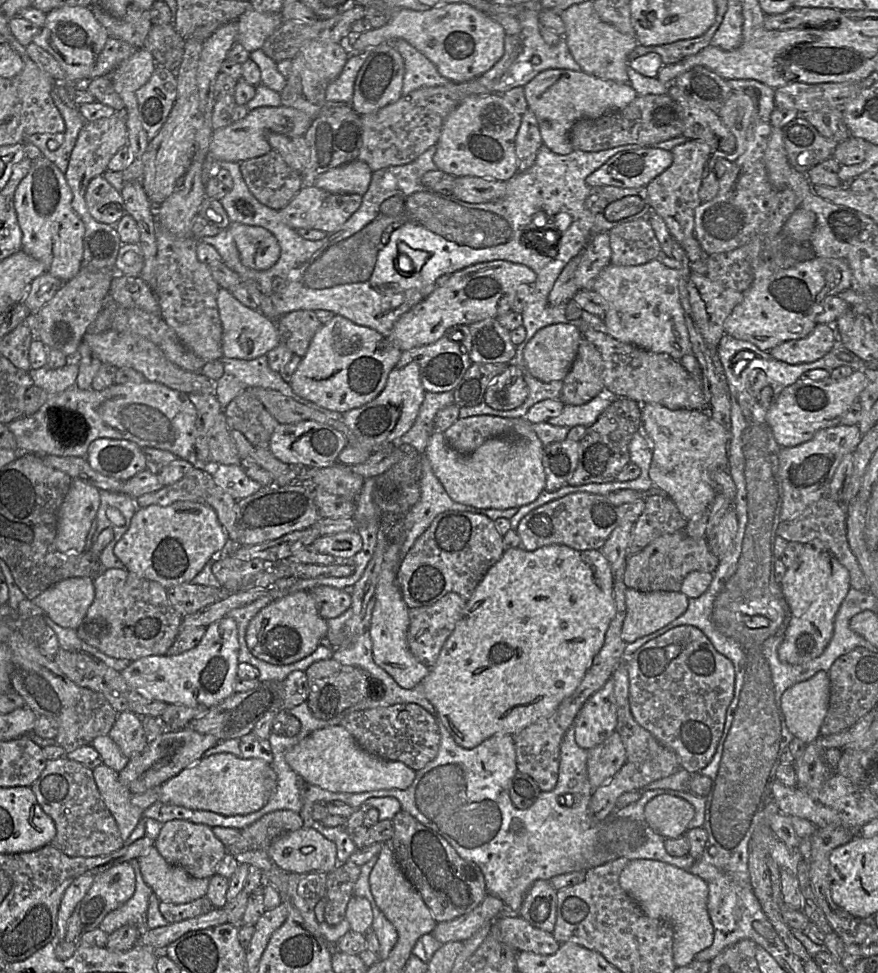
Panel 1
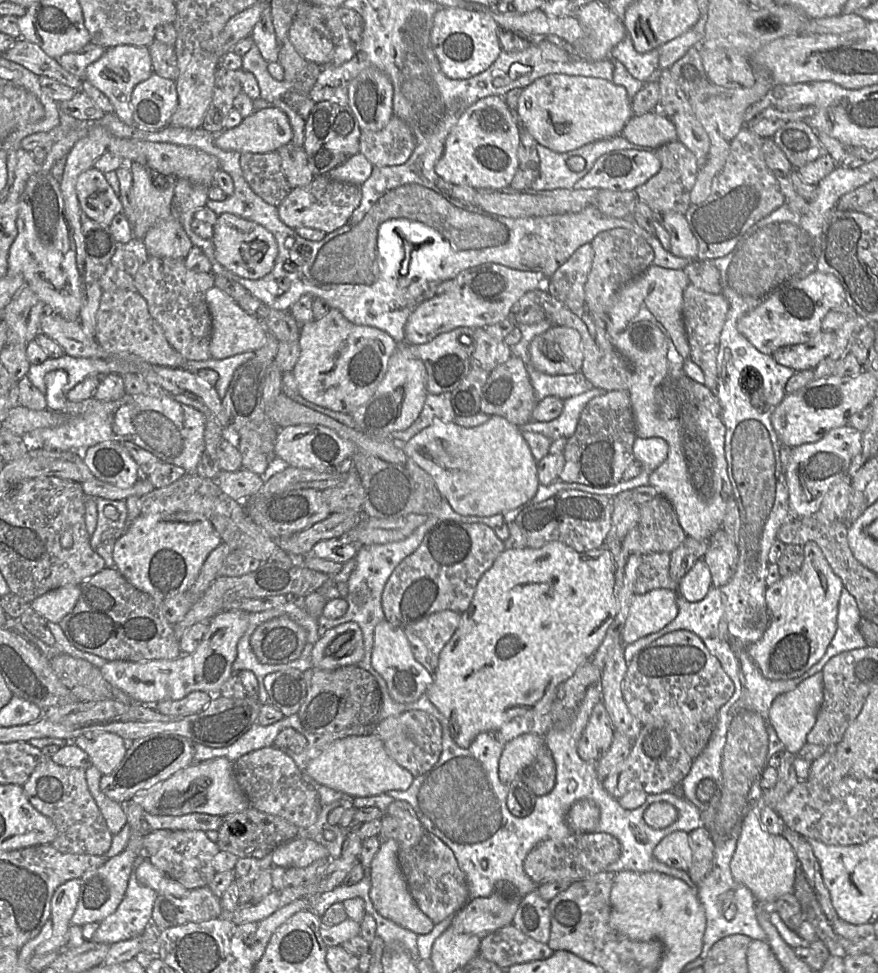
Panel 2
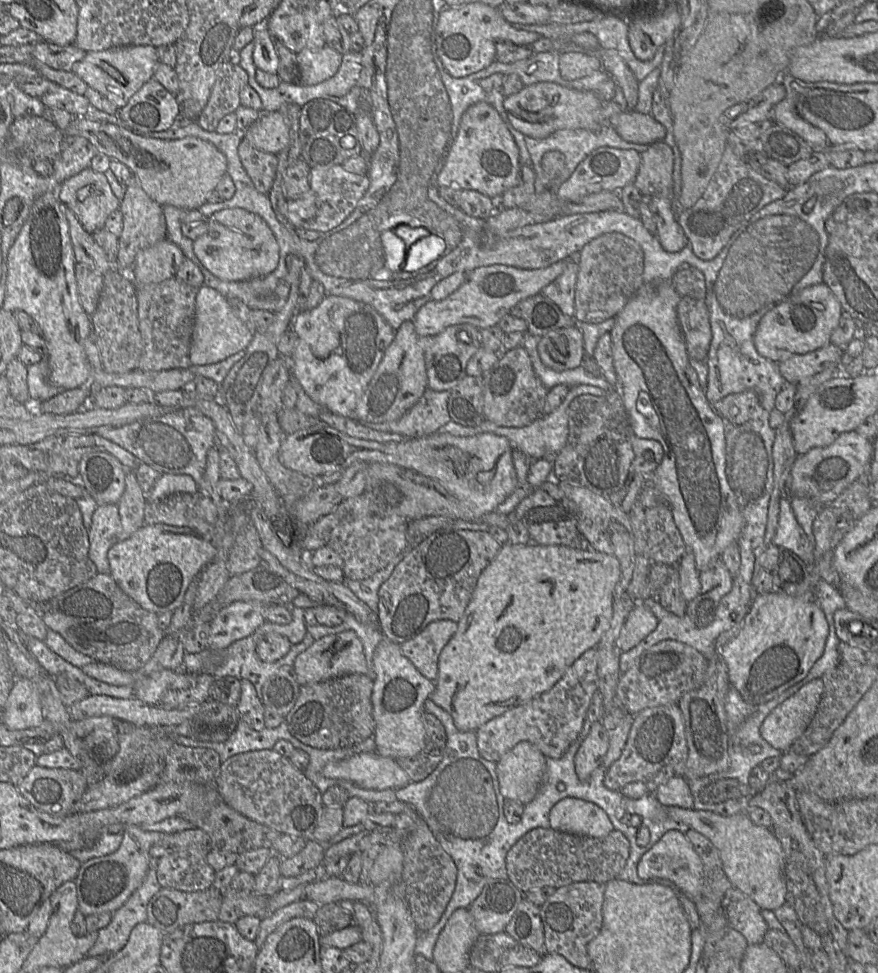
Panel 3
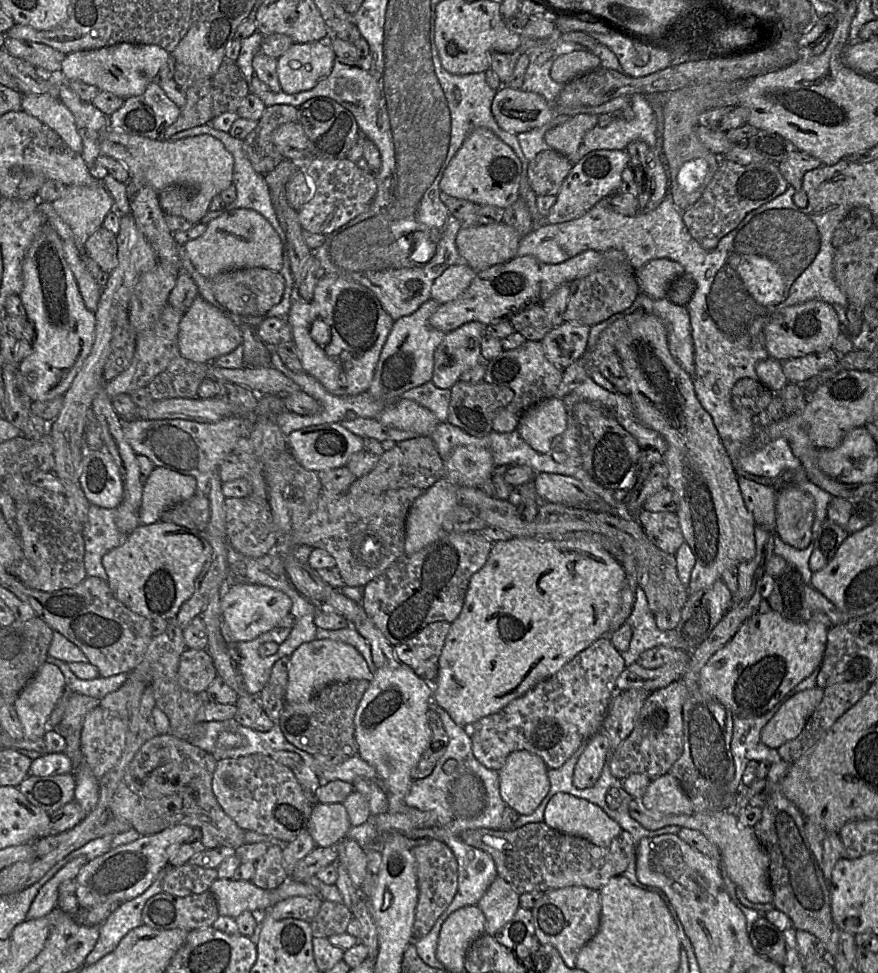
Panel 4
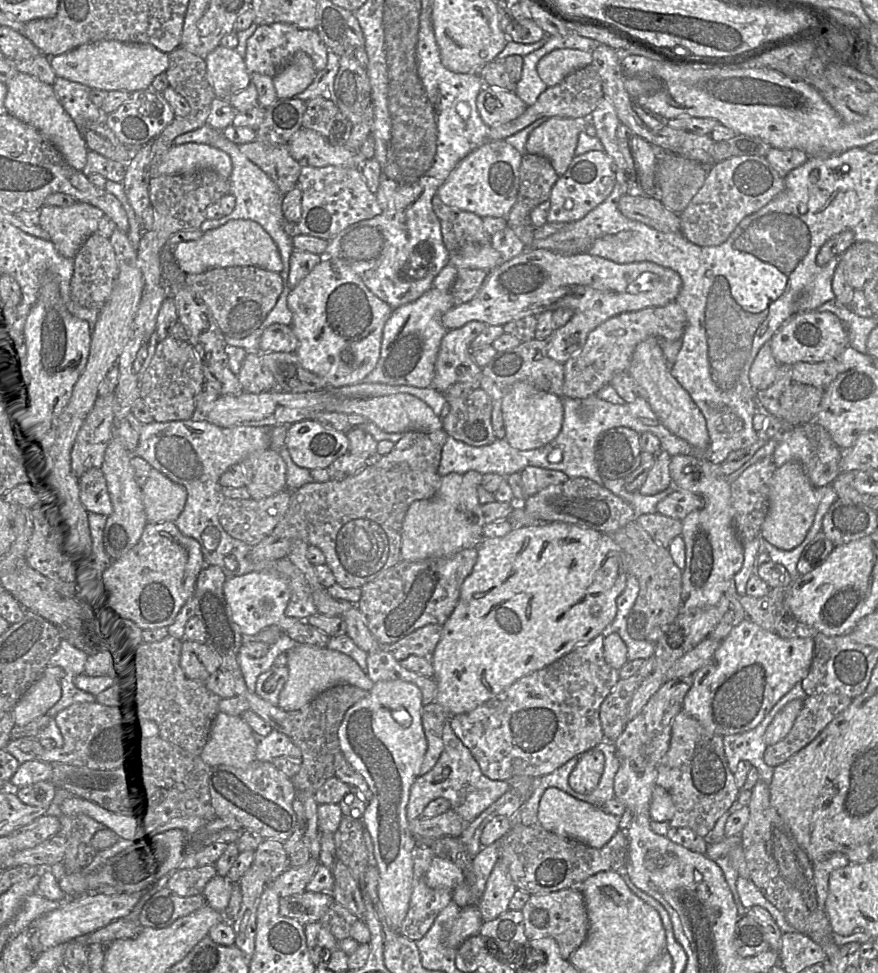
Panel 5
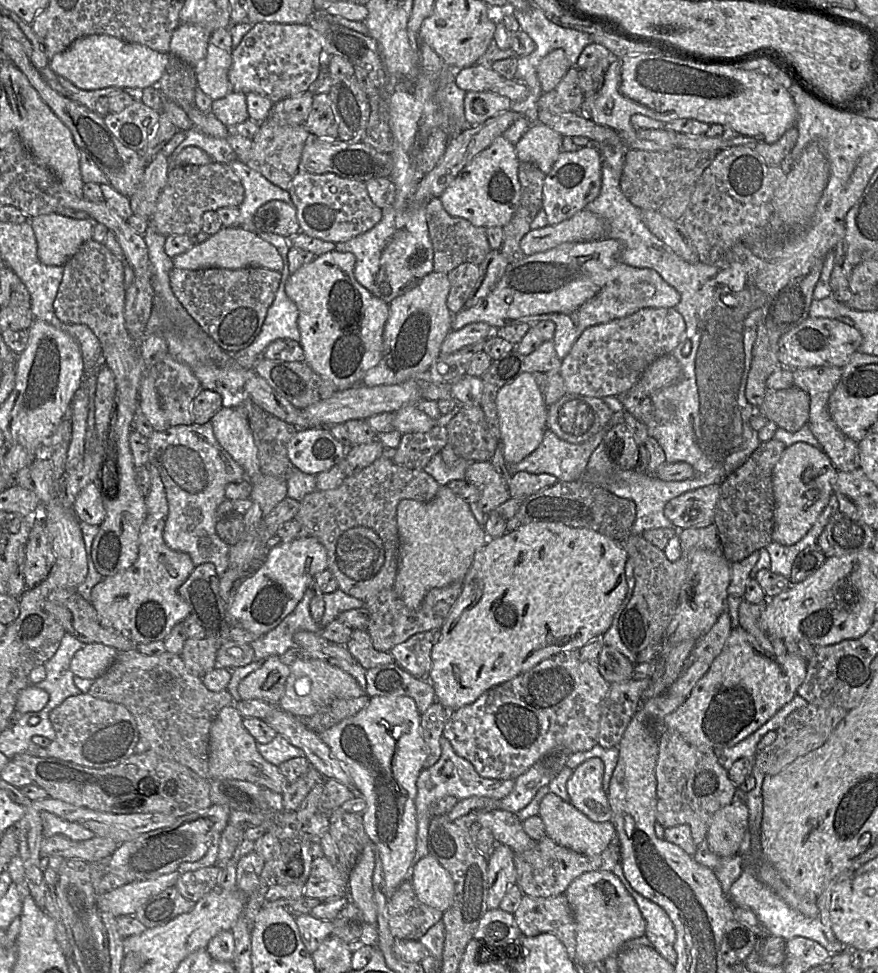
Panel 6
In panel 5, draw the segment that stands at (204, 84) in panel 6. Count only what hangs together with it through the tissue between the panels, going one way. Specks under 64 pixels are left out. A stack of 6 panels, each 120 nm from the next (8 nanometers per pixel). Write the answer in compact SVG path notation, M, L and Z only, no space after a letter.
M220 44L204 60L207 79L216 98L228 99L251 83L244 58L236 49L226 48Z

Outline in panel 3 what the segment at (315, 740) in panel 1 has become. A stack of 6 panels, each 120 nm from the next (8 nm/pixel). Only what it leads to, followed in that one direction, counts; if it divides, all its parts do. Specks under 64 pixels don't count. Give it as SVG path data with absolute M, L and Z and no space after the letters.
M376 751L329 762L323 767L322 773L325 777L347 780L372 790L398 789L410 782L394 759L381 756Z

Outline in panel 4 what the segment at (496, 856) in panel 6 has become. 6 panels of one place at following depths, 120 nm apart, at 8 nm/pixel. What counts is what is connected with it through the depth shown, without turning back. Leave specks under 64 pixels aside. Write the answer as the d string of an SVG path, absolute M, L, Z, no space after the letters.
M497 876L477 903L485 916L485 934L493 936L508 923L519 906L520 894Z

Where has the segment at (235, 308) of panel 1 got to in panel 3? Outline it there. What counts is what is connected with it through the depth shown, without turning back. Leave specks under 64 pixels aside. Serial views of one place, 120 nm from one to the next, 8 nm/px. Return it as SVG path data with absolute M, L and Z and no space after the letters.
M202 285L199 288L195 301L195 323L189 351L191 365L214 364L245 350L253 335L234 313L226 297L211 287Z

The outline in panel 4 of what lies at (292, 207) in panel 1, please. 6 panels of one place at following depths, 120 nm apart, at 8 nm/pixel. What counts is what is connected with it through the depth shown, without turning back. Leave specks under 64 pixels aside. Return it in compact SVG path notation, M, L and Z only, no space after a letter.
M312 158L304 171L312 186L311 198L297 211L301 228L310 233L328 235L370 206L376 194L374 174L359 168L348 158Z

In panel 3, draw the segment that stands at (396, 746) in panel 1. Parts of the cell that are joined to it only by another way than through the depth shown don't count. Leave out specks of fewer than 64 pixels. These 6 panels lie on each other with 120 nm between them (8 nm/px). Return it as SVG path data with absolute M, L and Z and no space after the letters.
M422 712L422 722L425 728L424 748L413 757L395 759L410 782L426 779L442 760L446 748L447 737L442 723L426 712Z

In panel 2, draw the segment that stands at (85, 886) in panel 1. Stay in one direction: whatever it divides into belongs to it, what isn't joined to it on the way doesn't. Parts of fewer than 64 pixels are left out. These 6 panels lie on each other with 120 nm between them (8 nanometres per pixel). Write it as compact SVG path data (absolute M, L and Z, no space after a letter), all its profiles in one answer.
M80 878L61 884L51 899L51 935L35 949L34 955L60 952L69 942L69 927L76 910L81 890Z

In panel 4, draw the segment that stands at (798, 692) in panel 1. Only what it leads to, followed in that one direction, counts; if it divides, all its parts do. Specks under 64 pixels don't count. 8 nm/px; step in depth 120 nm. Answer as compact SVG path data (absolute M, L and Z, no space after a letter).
M815 686L789 698L762 727L760 741L767 747L778 749L796 738L821 702L823 693L823 689Z

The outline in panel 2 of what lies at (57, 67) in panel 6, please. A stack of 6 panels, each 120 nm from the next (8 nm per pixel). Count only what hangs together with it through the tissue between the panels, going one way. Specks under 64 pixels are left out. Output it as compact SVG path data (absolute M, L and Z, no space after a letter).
M119 45L106 48L104 54L86 69L88 80L103 92L114 106L116 116L125 124L134 126L132 93L135 86L154 73L152 60L147 46Z

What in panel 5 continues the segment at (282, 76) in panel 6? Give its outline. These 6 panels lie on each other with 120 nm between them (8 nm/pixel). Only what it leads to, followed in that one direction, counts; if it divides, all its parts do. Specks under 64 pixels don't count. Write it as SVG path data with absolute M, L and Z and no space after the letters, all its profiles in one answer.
M285 23L261 25L257 27L254 34L247 40L244 62L249 74L255 72L274 77L300 51L311 57L316 72L324 70L327 64L328 49L316 30L301 29L295 25Z

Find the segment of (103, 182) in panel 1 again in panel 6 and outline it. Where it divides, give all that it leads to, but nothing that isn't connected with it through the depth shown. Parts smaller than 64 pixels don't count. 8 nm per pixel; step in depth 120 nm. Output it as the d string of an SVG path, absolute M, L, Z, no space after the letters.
M58 213L43 214L30 219L37 241L37 255L49 266L63 266L79 249L92 238L95 222L92 219L74 219Z

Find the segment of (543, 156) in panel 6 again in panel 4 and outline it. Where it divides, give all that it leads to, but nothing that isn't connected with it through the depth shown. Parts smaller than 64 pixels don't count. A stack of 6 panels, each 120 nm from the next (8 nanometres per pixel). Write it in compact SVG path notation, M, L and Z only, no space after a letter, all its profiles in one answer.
M580 113L569 117L562 124L549 129L544 136L551 149L560 152L567 159L576 153L586 132L598 123L596 114Z

